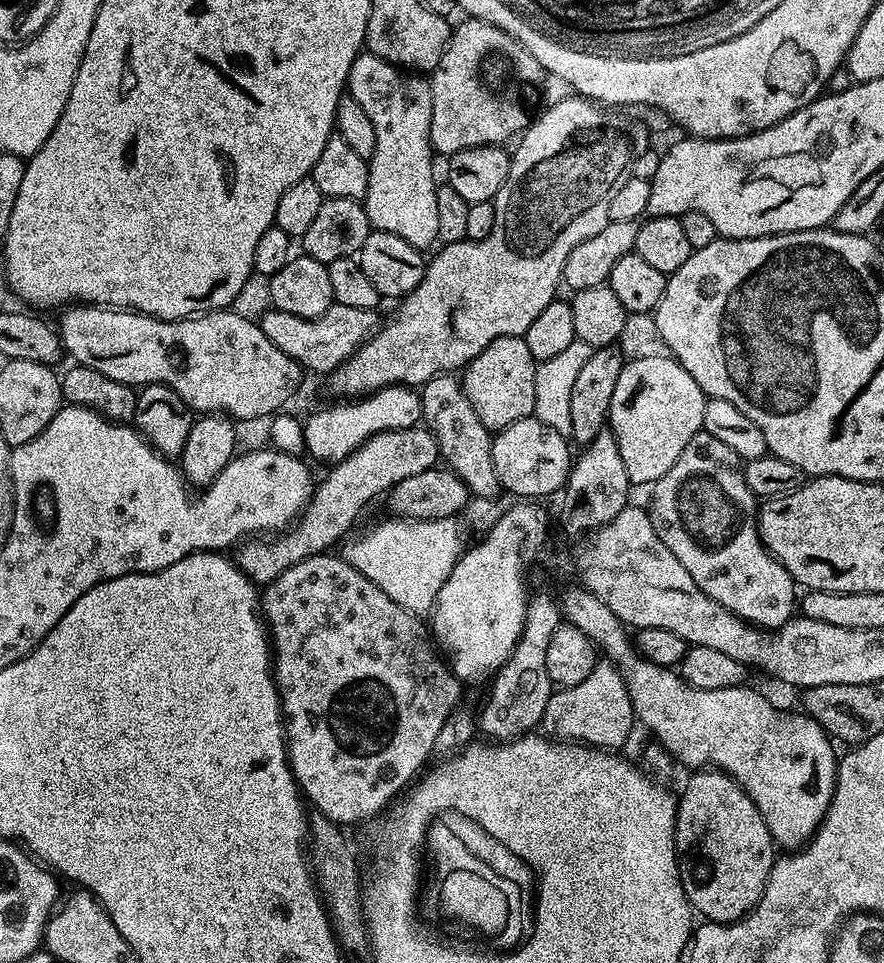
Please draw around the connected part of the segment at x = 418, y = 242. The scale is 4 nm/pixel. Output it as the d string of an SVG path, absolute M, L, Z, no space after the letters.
M364 50L354 58L354 66L350 66L346 92L357 100L362 110L366 110L370 122L374 122L376 146L372 159L368 161L368 189L362 201L368 221L375 231L389 232L410 242L410 246L428 250L438 240L438 181L432 173L434 141L430 138L430 126L434 123L431 83L423 75L413 74Z

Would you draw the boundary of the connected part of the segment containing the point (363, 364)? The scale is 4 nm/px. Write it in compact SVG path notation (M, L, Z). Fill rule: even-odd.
M569 98L557 104L549 104L543 110L545 112L537 120L535 117L528 127L524 129L518 140L520 145L517 146L516 152L514 148L511 153L512 165L508 171L508 177L496 192L494 201L496 206L494 230L490 230L490 234L481 240L465 238L453 244L445 244L439 249L441 252L433 260L431 257L427 261L422 282L418 282L415 290L399 301L400 309L385 324L383 321L373 332L371 338L345 364L338 366L330 373L332 392L336 395L333 397L359 398L383 388L419 386L435 376L452 374L457 370L463 370L467 368L469 362L474 358L478 358L478 354L482 354L482 350L486 350L486 346L490 346L490 342L507 336L527 337L530 326L534 326L534 318L538 318L542 314L542 310L546 310L546 306L550 306L557 299L556 291L562 288L566 258L570 258L570 252L574 250L574 246L586 242L586 238L594 238L594 234L598 234L598 230L602 230L608 224L610 220L610 201L614 199L614 194L618 194L618 189L633 176L634 162L638 158L638 154L646 151L646 133L644 125L633 122L632 118L625 113L623 116L620 113L623 111L613 110L611 107L601 106L599 103L583 98Z

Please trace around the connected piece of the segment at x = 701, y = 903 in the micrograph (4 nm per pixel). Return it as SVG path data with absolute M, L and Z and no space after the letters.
M700 770L684 784L684 793L679 793L676 806L676 851L681 857L701 856L708 863L708 880L696 884L692 876L685 875L684 893L697 913L704 915L705 921L714 924L734 924L752 911L760 901L766 882L770 878L772 865L778 859L778 848L770 830L754 802L738 786L738 782L719 770Z

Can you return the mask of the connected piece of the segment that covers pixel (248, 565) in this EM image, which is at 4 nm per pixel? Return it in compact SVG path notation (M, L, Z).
M427 427L399 428L389 432L379 432L351 452L346 459L333 463L324 481L315 485L308 507L300 514L291 530L281 531L271 538L249 538L239 545L240 553L234 556L240 569L258 586L271 584L278 574L290 566L311 556L319 556L335 540L343 541L352 523L360 516L360 511L371 500L376 500L391 492L398 482L414 478L426 470L437 467L441 459L440 446L434 434Z

